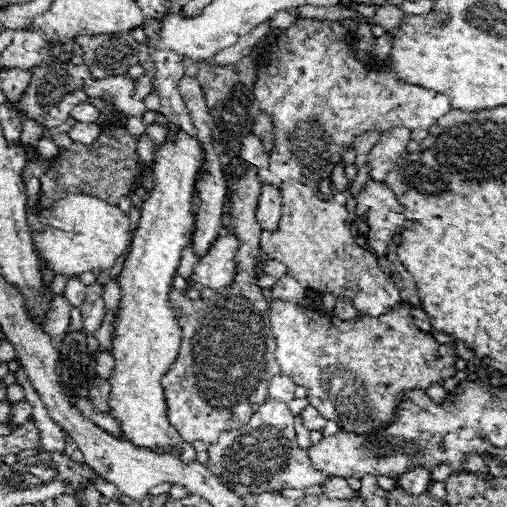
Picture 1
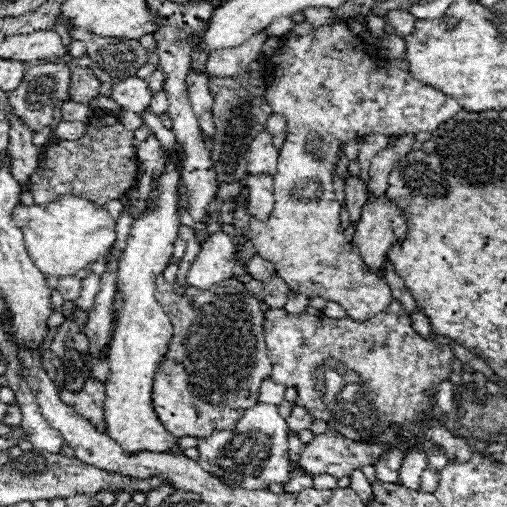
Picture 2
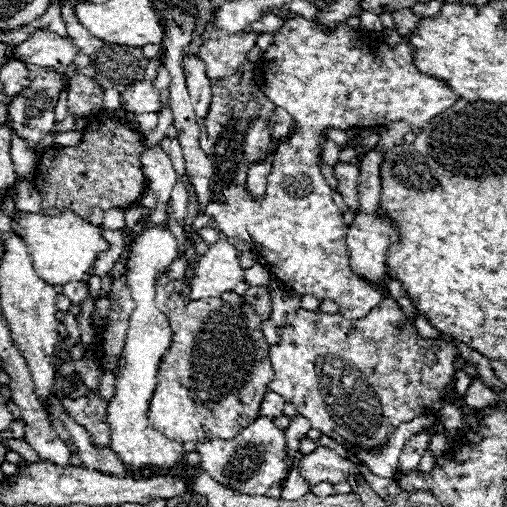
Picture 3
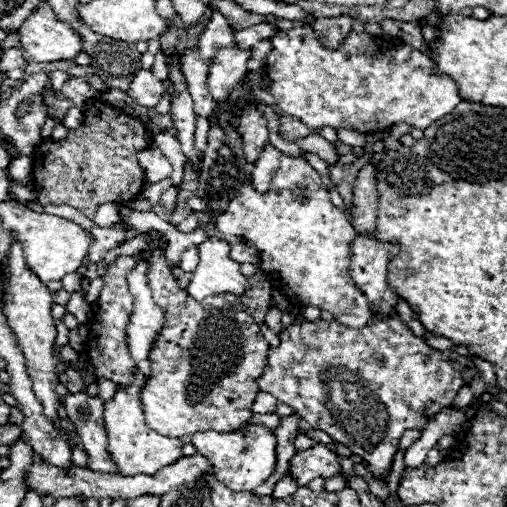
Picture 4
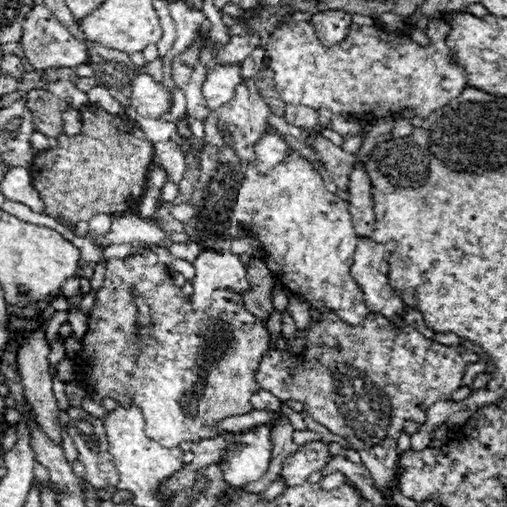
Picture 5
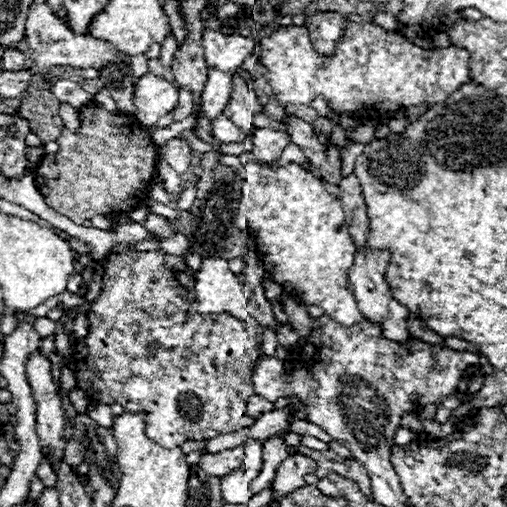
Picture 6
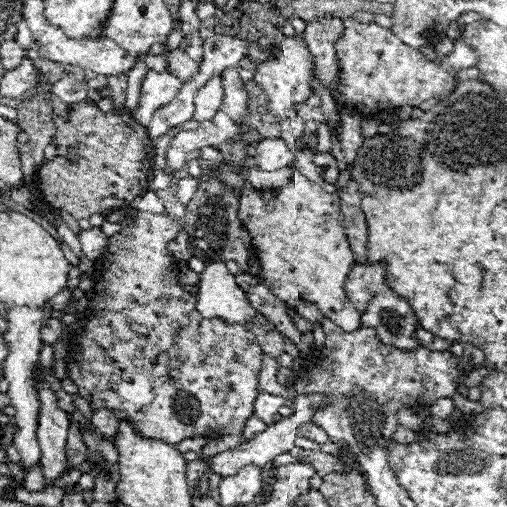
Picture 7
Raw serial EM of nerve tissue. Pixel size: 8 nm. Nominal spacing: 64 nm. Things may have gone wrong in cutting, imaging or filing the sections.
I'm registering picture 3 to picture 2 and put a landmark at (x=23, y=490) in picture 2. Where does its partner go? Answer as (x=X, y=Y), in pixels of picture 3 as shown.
(x=26, y=496)

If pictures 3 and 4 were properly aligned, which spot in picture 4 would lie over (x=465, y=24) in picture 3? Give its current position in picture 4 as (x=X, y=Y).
(x=468, y=30)

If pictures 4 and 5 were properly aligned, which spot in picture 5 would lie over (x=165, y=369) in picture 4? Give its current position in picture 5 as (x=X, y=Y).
(x=163, y=377)

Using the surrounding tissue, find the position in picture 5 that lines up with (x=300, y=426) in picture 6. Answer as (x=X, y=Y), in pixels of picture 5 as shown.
(x=303, y=427)

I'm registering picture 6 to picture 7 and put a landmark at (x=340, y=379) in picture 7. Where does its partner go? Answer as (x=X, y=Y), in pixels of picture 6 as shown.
(x=339, y=378)

